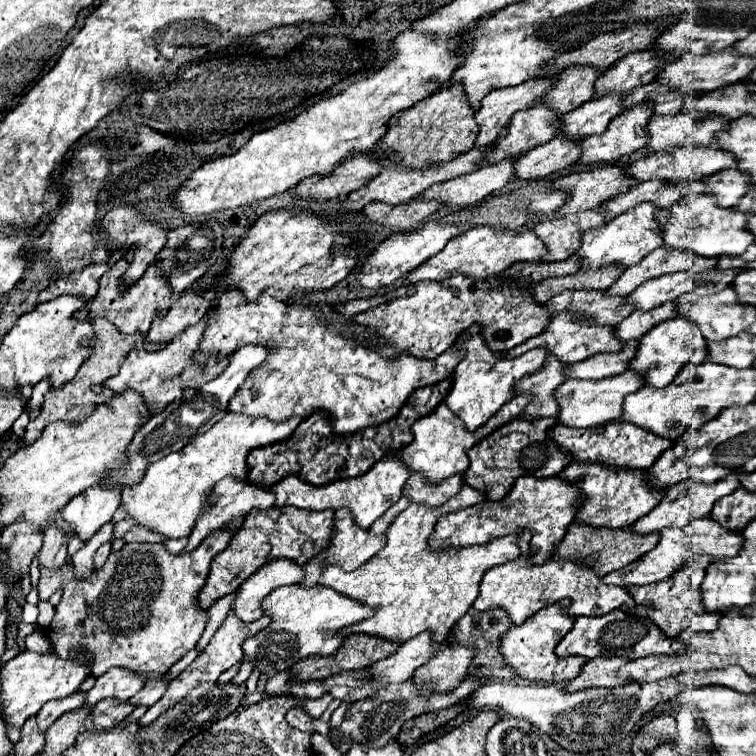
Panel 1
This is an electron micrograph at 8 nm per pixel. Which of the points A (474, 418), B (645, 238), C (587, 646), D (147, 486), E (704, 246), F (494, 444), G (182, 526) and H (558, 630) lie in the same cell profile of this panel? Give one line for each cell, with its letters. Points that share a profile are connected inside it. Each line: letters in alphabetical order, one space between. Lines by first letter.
A
B
C
D G
E
F
H

